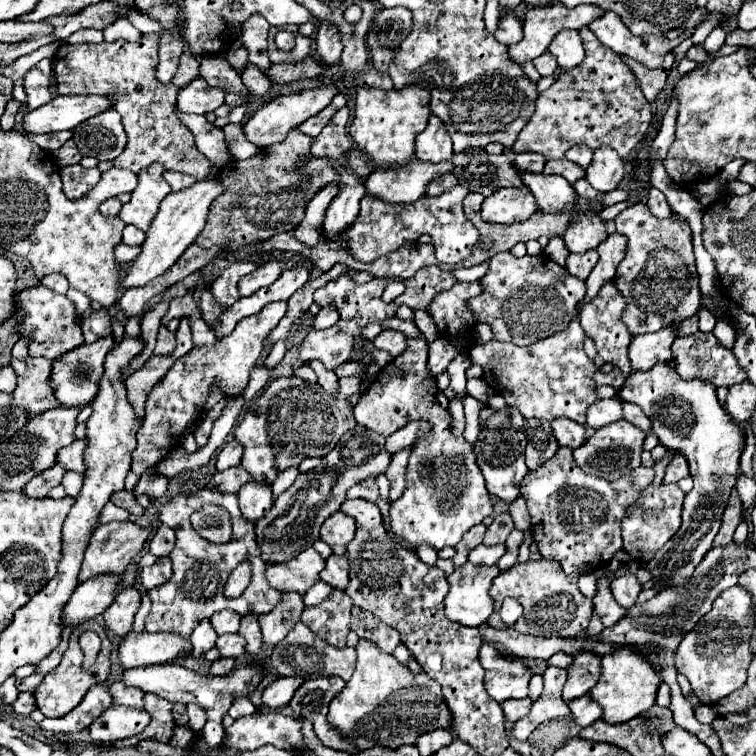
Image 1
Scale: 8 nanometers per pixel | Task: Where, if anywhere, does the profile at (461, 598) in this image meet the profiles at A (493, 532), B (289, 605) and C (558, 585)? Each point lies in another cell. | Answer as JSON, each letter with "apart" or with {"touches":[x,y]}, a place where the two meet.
{"A":"apart","B":"apart","C":{"touches":[491,596]}}

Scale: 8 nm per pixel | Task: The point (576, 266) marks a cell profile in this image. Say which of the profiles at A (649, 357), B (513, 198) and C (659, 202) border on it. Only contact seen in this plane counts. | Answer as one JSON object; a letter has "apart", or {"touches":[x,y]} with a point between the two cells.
{"A":"apart","B":"apart","C":"apart"}

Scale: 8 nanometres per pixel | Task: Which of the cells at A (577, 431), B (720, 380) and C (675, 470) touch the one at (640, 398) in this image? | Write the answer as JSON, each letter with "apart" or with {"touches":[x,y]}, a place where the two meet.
{"A":"apart","B":{"touches":[691,379]},"C":{"touches":[687,462]}}

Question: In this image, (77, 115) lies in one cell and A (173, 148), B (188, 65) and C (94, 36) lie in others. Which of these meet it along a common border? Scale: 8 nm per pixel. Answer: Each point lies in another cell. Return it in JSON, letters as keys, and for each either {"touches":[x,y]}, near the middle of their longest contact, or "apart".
{"A":{"touches":[89,95]},"B":"apart","C":"apart"}

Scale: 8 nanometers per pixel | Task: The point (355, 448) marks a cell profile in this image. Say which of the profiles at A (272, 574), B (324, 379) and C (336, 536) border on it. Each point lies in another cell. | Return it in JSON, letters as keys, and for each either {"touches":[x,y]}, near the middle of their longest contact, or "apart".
{"A":{"touches":[289,559]},"B":"apart","C":{"touches":[325,520]}}

